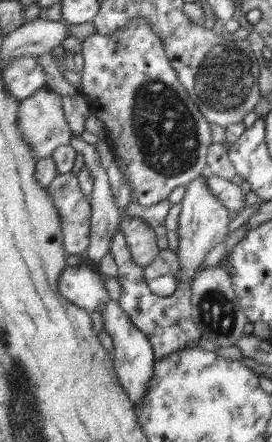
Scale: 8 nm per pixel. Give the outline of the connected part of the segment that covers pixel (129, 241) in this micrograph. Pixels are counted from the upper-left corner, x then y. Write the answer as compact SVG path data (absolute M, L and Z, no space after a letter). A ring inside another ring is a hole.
M121 217L118 229L123 234L131 260L135 265L145 268L158 256L155 234L140 217Z

